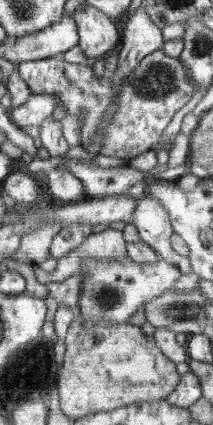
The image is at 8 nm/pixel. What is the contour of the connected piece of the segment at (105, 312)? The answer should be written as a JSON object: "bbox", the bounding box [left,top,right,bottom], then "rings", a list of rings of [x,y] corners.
{"bbox":[78,258,181,324],"rings":[[[90,258],[81,264],[80,272],[85,274],[85,282],[80,292],[78,314],[83,320],[101,320],[106,324],[128,324],[134,312],[143,311],[146,301],[161,299],[181,278],[180,267],[162,258],[154,264],[130,262],[120,266],[113,261]]]}

